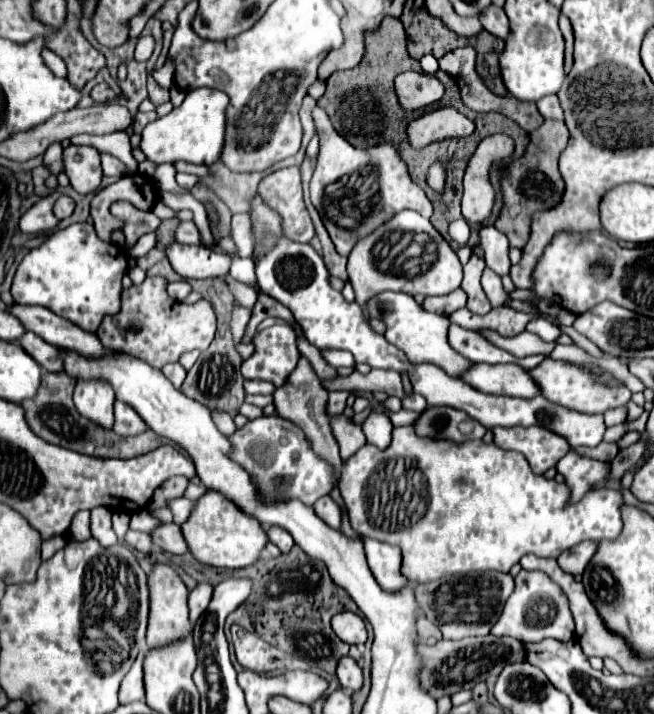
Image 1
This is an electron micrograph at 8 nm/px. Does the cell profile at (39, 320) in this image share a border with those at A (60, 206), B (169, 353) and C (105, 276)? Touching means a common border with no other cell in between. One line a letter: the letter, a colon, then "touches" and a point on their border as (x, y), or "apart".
A: apart
B: touches (103, 343)
C: touches (57, 315)

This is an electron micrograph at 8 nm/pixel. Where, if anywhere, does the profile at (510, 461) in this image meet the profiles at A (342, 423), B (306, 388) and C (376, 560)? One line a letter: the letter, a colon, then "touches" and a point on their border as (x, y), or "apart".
A: touches (355, 452)
B: touches (341, 470)
C: touches (400, 552)

